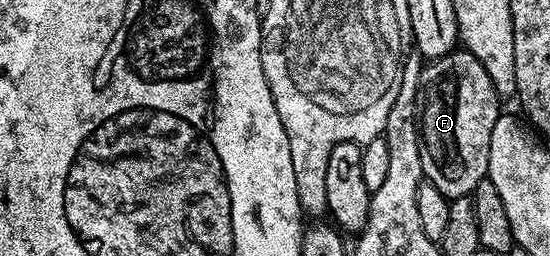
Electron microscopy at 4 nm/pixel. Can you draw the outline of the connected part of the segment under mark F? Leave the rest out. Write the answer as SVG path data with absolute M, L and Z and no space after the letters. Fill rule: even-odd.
M466 49L450 51L445 57L424 62L419 73L419 97L417 122L419 124L419 152L423 166L423 178L432 183L449 200L471 195L481 180L488 178L489 145L493 137L493 125L498 121L501 96L496 91L485 65Z

